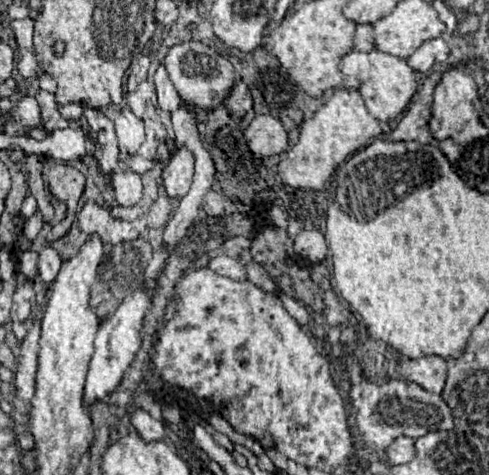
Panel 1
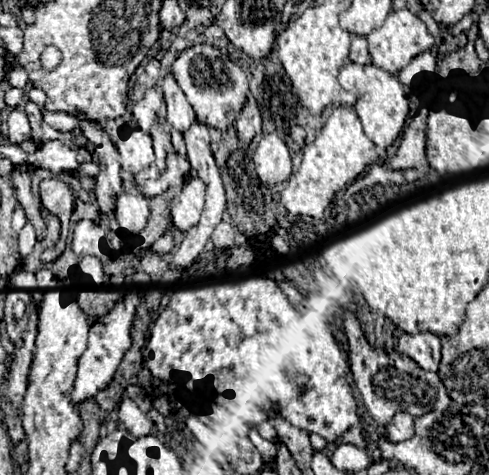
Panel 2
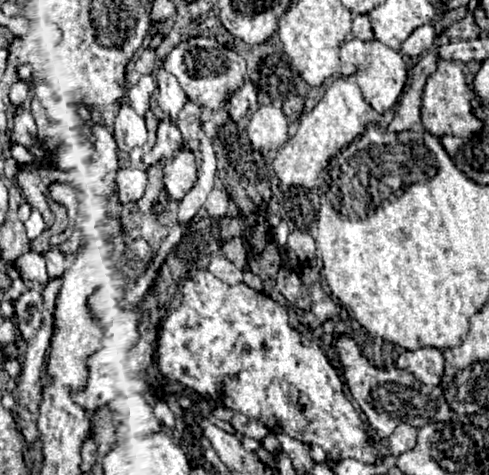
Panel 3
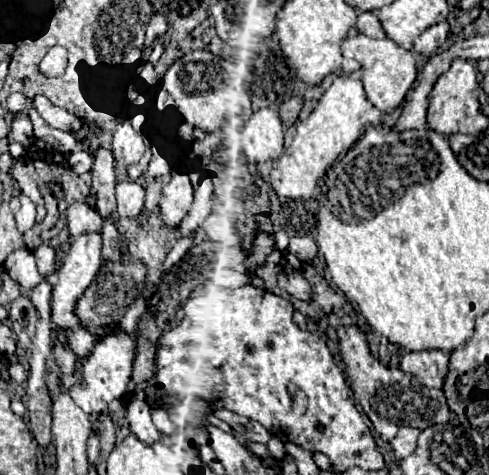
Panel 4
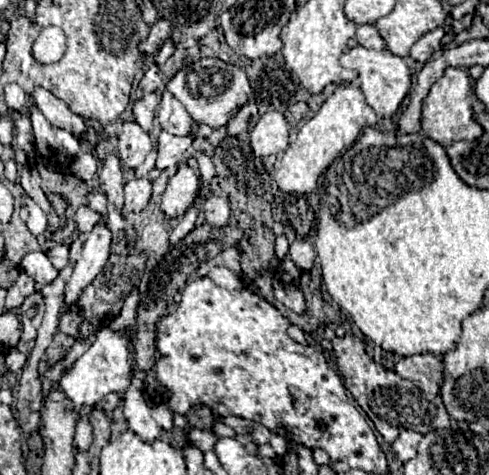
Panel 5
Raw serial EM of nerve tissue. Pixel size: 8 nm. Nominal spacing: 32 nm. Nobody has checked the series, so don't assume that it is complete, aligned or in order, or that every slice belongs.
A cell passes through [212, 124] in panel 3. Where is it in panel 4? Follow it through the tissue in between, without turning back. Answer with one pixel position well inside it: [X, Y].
[209, 145]

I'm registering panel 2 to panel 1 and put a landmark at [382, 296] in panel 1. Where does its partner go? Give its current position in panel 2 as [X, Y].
[375, 264]

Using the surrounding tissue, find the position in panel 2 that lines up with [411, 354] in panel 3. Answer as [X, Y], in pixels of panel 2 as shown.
[409, 338]

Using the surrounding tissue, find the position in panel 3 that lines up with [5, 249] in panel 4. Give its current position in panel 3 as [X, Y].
[15, 252]

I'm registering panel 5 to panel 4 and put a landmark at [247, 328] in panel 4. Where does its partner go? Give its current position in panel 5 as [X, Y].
[243, 334]

